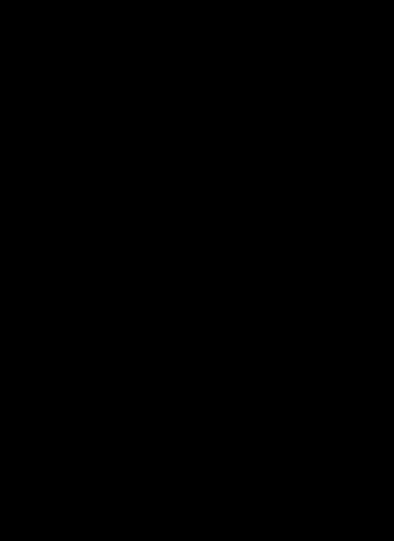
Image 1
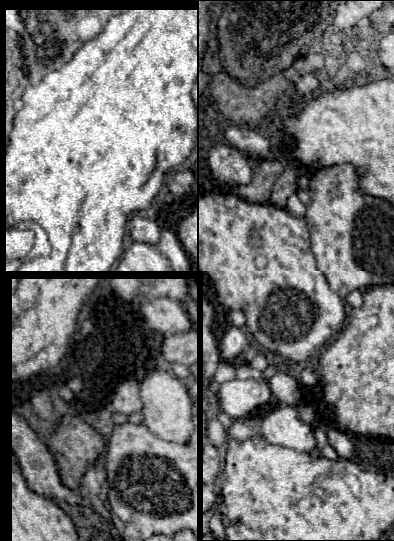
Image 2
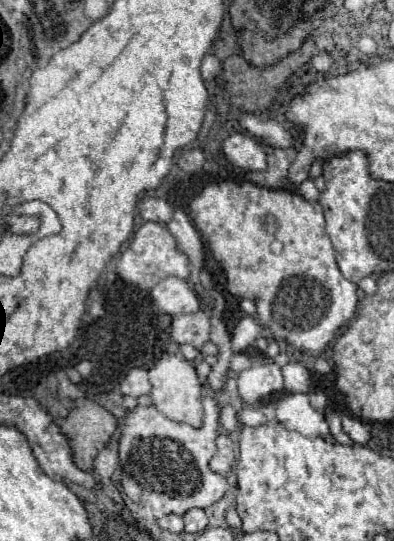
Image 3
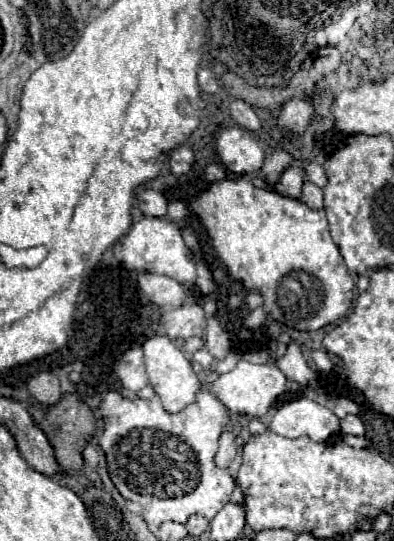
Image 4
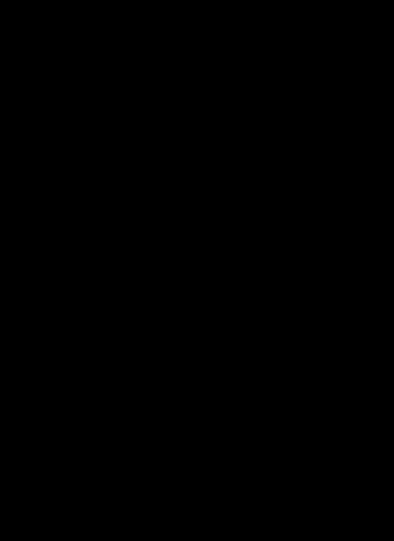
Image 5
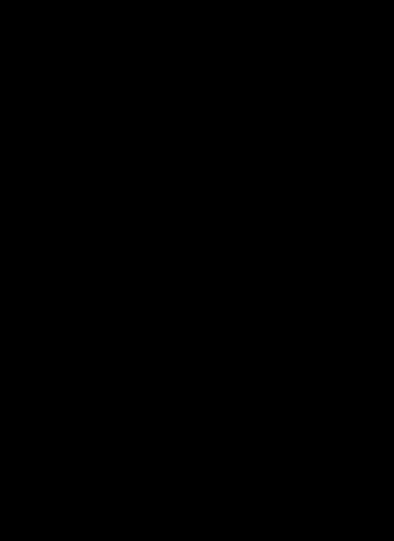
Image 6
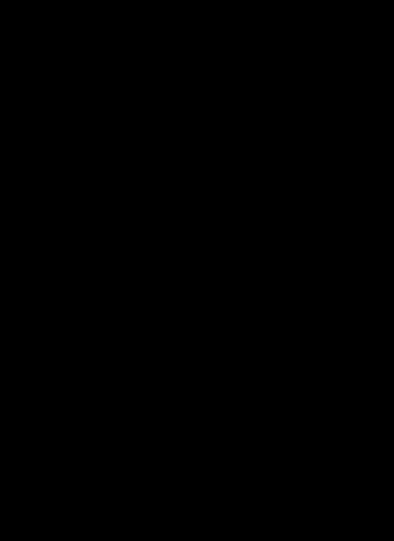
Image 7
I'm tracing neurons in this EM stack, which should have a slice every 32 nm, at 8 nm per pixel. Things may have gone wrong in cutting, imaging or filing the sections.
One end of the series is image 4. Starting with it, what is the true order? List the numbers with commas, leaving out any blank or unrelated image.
4, 2, 3

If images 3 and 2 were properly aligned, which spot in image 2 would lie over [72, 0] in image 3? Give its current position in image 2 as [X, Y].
[66, 20]

